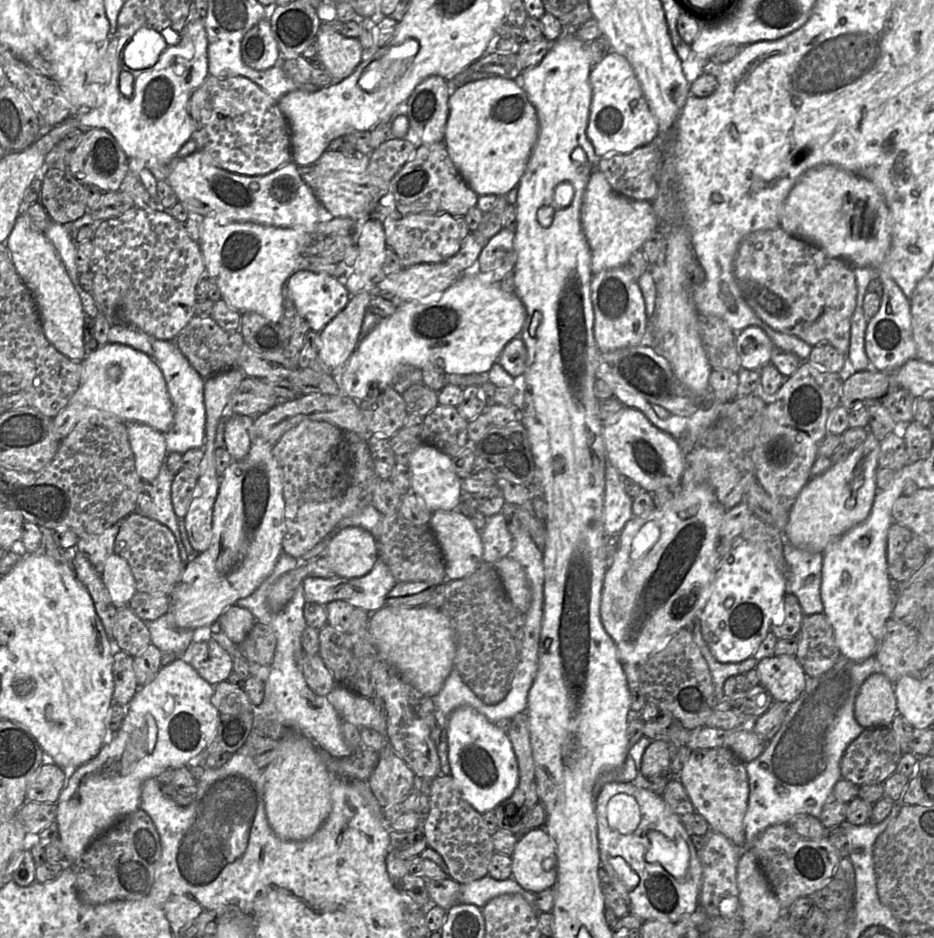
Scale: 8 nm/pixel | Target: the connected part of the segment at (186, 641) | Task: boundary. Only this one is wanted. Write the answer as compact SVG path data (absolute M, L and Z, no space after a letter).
M170 610L156 620L144 623L148 627L151 643L162 652L162 666L182 656L192 644L194 631L177 627Z

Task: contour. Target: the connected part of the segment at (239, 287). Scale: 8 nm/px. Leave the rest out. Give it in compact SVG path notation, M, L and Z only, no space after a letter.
M323 209L323 218L312 227L276 227L252 222L219 223L212 216L204 216L200 224L200 241L202 257L208 277L217 283L222 299L238 312L253 311L274 323L279 323L284 312L282 288L289 277L297 271L297 260L306 240L312 236L331 234L353 235L356 222L351 218L332 217Z

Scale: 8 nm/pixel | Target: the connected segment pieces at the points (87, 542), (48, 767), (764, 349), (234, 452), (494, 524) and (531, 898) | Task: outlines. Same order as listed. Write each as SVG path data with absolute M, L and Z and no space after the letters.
M120 522L114 523L101 533L78 537L76 550L84 553L99 573L102 572L106 559L114 553Z
M43 763L28 784L26 801L57 804L70 775L54 763Z
M744 328L736 333L735 342L742 368L760 371L770 363L774 344L761 328Z
M229 414L224 420L224 447L234 461L246 457L251 439L248 427L255 418Z
M502 512L487 517L485 527L479 532L483 545L483 561L495 564L501 558L510 556L513 537Z
M486 875L478 880L461 884L460 903L473 904L483 908L489 900L503 894L520 894L535 907L535 893L521 887L513 878L496 880Z

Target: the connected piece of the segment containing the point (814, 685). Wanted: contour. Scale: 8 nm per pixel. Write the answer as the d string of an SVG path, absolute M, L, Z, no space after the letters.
M840 655L834 666L818 677L807 678L806 687L804 691L800 694L798 699L791 703L788 708L786 717L773 738L767 743L764 751L754 760L745 764L746 772L748 776L749 783L749 797L747 811L744 817L744 834L745 834L745 848L751 848L757 839L757 837L768 827L773 825L788 823L790 819L798 814L809 814L819 819L822 809L825 803L831 798L833 788L835 784L842 779L840 762L841 758L849 746L849 744L855 740L863 731L864 728L857 722L854 716L854 704L857 693L863 682L873 673L881 672L880 663L877 661L876 656L871 656L862 662L853 661L843 655Z

